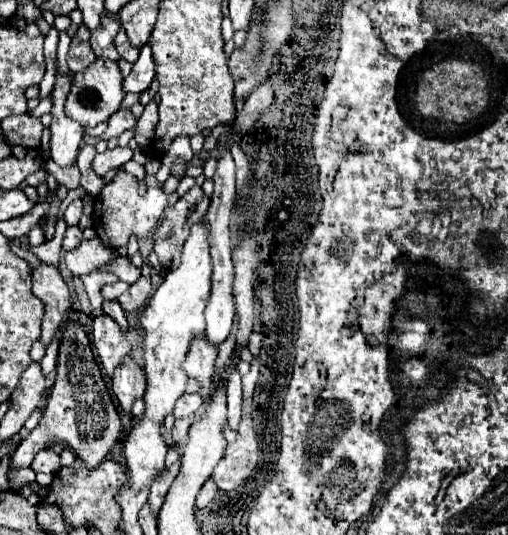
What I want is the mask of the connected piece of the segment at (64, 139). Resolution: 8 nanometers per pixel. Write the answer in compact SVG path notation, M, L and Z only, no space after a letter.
M56 74L56 84L52 90L52 96L54 96L52 116L54 116L54 120L50 124L50 132L52 132L50 156L62 168L76 164L78 150L80 150L82 136L84 136L82 126L78 126L78 122L70 120L64 114L64 102L66 102L68 92L70 92L70 74L66 74L66 76Z

